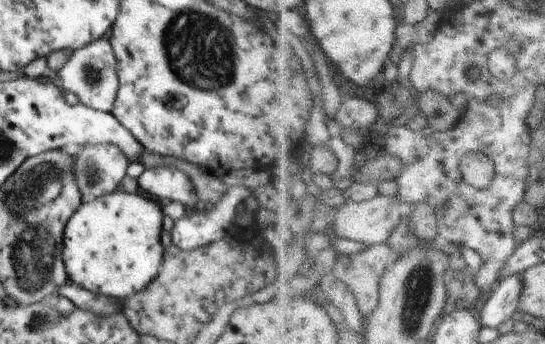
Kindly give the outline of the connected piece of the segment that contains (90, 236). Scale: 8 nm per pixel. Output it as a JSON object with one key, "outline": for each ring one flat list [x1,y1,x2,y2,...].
{"outline":[[118,190,82,202,64,228,62,259,68,278,111,300,124,300,147,288,157,278,164,255,160,238,165,214,161,204]]}

